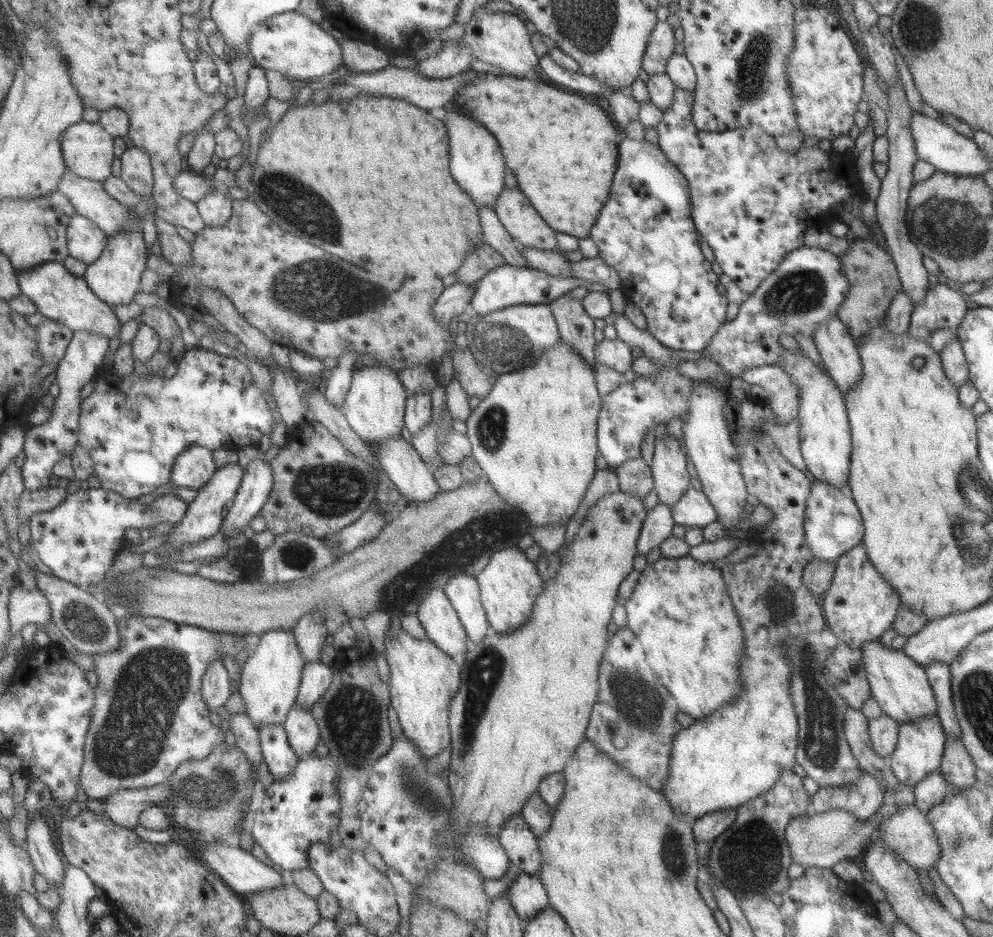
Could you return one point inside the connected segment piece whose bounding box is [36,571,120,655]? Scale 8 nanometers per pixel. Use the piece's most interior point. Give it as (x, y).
(88, 624)

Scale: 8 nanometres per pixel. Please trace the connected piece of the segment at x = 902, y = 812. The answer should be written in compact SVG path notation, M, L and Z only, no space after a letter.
M914 804L898 806L892 816L879 822L877 832L879 832L880 839L891 850L894 850L899 858L902 858L916 869L931 870L939 858L940 848L935 831L926 819L926 815L919 812Z

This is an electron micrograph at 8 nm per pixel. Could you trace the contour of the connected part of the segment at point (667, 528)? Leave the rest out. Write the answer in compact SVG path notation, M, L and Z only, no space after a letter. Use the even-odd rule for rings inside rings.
M658 503L643 517L639 534L635 543L636 556L646 555L649 550L659 546L675 527L671 518L671 508Z

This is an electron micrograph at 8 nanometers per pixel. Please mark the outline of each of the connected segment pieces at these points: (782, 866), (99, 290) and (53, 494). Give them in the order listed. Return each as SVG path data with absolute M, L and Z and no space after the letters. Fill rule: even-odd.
M784 770L777 782L767 792L736 808L733 822L709 844L706 856L708 872L721 886L730 890L738 901L752 896L771 898L773 894L781 894L790 885L787 866L791 864L792 860L784 832L790 820L806 813L808 795L803 790L801 781L802 779L792 770Z
M137 207L128 208L128 213L130 214L128 226L123 228L121 233L107 238L99 258L95 262L87 264L82 276L87 286L94 291L94 294L112 309L132 302L133 296L140 290L142 272L146 269L148 255L143 242L143 228L140 227L141 221L136 217L138 209Z
M51 485L45 489L37 489L36 491L25 489L21 499L19 499L19 505L17 505L20 528L29 520L30 516L35 516L39 512L49 512L53 508L57 508L57 506L63 504L67 496L66 488L58 485Z

